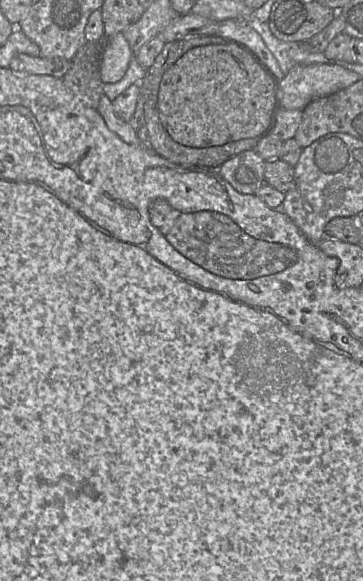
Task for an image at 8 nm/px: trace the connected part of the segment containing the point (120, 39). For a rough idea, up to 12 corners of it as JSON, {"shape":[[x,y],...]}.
{"shape":[[123,33],[104,39],[103,84],[120,81],[134,58]]}

